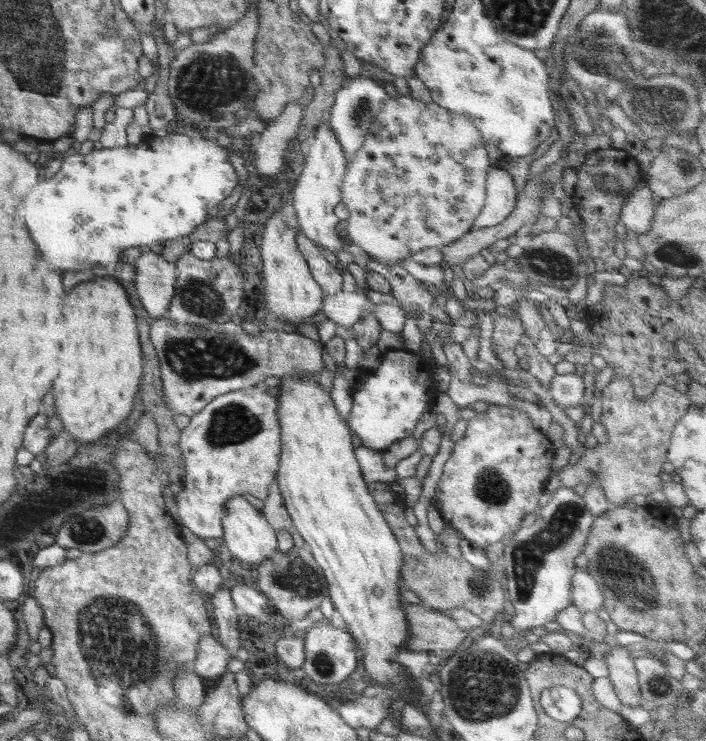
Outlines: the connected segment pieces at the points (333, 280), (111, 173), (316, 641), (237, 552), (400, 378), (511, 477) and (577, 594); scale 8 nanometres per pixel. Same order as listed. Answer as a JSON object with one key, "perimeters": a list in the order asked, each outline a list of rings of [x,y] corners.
{"perimeters":[[[[304,233],[296,235],[298,250],[306,259],[314,281],[322,287],[324,294],[335,295],[342,290],[342,271],[338,264],[327,255]]],[[[156,134],[155,140],[151,144],[144,142],[137,145],[128,145],[120,148],[103,148],[94,149],[86,155],[76,152],[67,153],[67,156],[61,161],[62,168],[48,180],[42,180],[42,184],[38,184],[38,188],[34,188],[34,192],[30,196],[26,196],[26,204],[24,204],[24,212],[26,212],[26,220],[30,220],[30,232],[34,232],[34,240],[38,240],[38,250],[42,252],[42,258],[56,270],[56,272],[78,272],[78,270],[90,270],[94,266],[100,264],[108,264],[120,258],[123,250],[135,246],[148,245],[155,243],[163,243],[178,237],[186,236],[196,230],[208,216],[208,212],[219,205],[237,186],[236,170],[230,162],[228,150],[226,146],[218,145],[215,140],[191,138],[184,134]]],[[[326,617],[306,630],[304,650],[305,661],[301,668],[304,673],[308,674],[318,684],[339,684],[346,680],[357,666],[358,656],[356,656],[353,636],[346,628],[342,629],[334,626]]],[[[236,495],[223,504],[223,544],[246,567],[254,567],[277,552],[277,533],[264,514],[248,503],[243,496]]],[[[408,350],[387,351],[382,363],[353,387],[353,406],[347,426],[370,450],[384,452],[395,441],[413,437],[421,416],[439,394],[434,385],[436,367],[424,355]]],[[[494,406],[468,421],[465,435],[454,444],[452,456],[444,466],[444,474],[438,482],[434,496],[445,525],[455,528],[466,540],[472,540],[480,549],[496,543],[504,543],[521,530],[524,517],[538,511],[538,500],[554,472],[551,468],[556,449],[546,435],[534,428],[525,412],[514,407]]],[[[576,570],[572,578],[572,604],[580,612],[597,612],[603,608],[604,593],[587,570]]]]}

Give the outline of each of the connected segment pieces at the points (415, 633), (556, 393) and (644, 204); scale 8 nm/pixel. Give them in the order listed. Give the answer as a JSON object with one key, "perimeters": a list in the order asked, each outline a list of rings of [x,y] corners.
{"perimeters":[[[[407,602],[402,604],[402,609],[406,613],[410,631],[406,642],[406,648],[409,650],[455,652],[461,648],[462,641],[469,635],[469,627],[465,623],[454,621],[447,611]]],[[[578,373],[555,374],[551,377],[549,394],[560,408],[583,404],[585,384]]],[[[643,174],[636,182],[633,194],[628,196],[627,204],[622,207],[621,220],[624,222],[624,226],[636,234],[644,234],[652,226],[656,204],[651,194]]]]}

